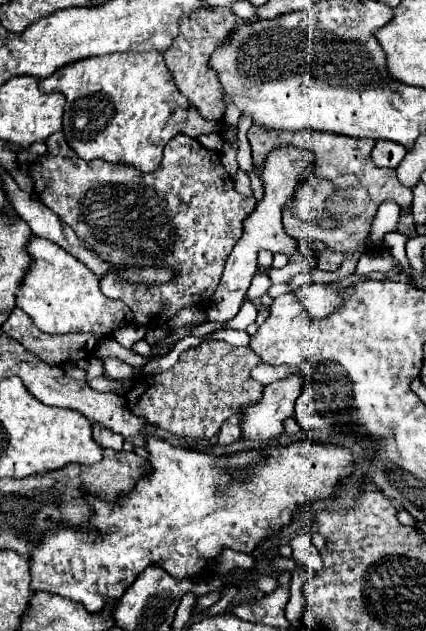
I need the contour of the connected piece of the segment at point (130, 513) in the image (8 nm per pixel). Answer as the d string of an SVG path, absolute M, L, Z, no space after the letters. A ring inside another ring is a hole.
M149 438L147 450L151 452L153 472L147 480L141 480L135 490L123 496L113 508L93 496L87 496L95 516L91 526L95 526L95 540L89 540L83 528L51 530L43 534L39 548L31 554L31 588L47 590L75 602L85 604L89 612L97 612L111 598L121 598L127 586L151 564L161 564L177 578L191 578L203 572L209 562L213 562L223 548L233 548L251 554L261 538L275 534L281 524L289 524L295 506L313 502L317 498L329 498L335 484L351 472L351 452L341 448L321 446L313 440L299 440L287 448L269 450L267 460L259 460L255 452L237 454L233 458L213 458L209 454L175 448L165 440ZM251 464L251 478L241 480L225 472L229 466Z

